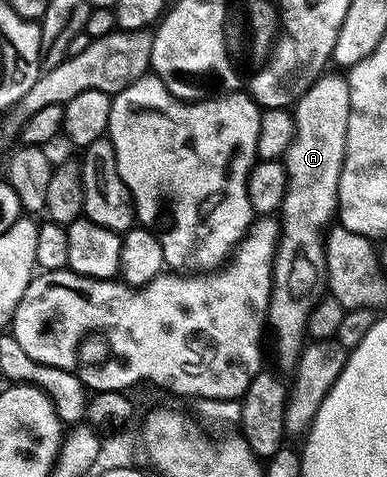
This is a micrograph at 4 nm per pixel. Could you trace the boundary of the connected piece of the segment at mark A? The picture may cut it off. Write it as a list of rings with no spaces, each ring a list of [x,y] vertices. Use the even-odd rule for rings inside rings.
[[[323,74],[297,99],[292,109],[295,132],[293,141],[285,151],[285,197],[279,209],[281,237],[273,259],[273,289],[269,299],[268,327],[277,335],[277,356],[289,370],[296,369],[301,350],[307,343],[309,315],[326,295],[325,238],[327,229],[337,215],[337,191],[339,174],[343,170],[343,158],[347,146],[347,118],[349,117],[349,82],[344,75]]]

